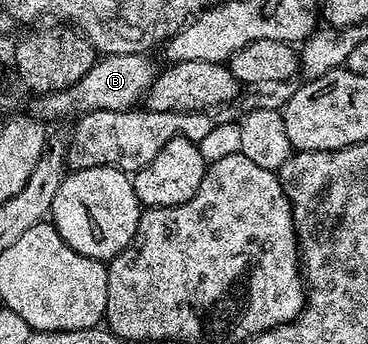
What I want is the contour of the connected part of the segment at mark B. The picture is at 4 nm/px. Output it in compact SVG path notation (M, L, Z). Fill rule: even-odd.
M112 54L101 56L90 71L68 87L66 90L43 94L37 101L37 116L50 123L54 119L76 117L94 110L108 110L112 112L127 111L135 108L148 92L156 78L158 71L147 54Z

